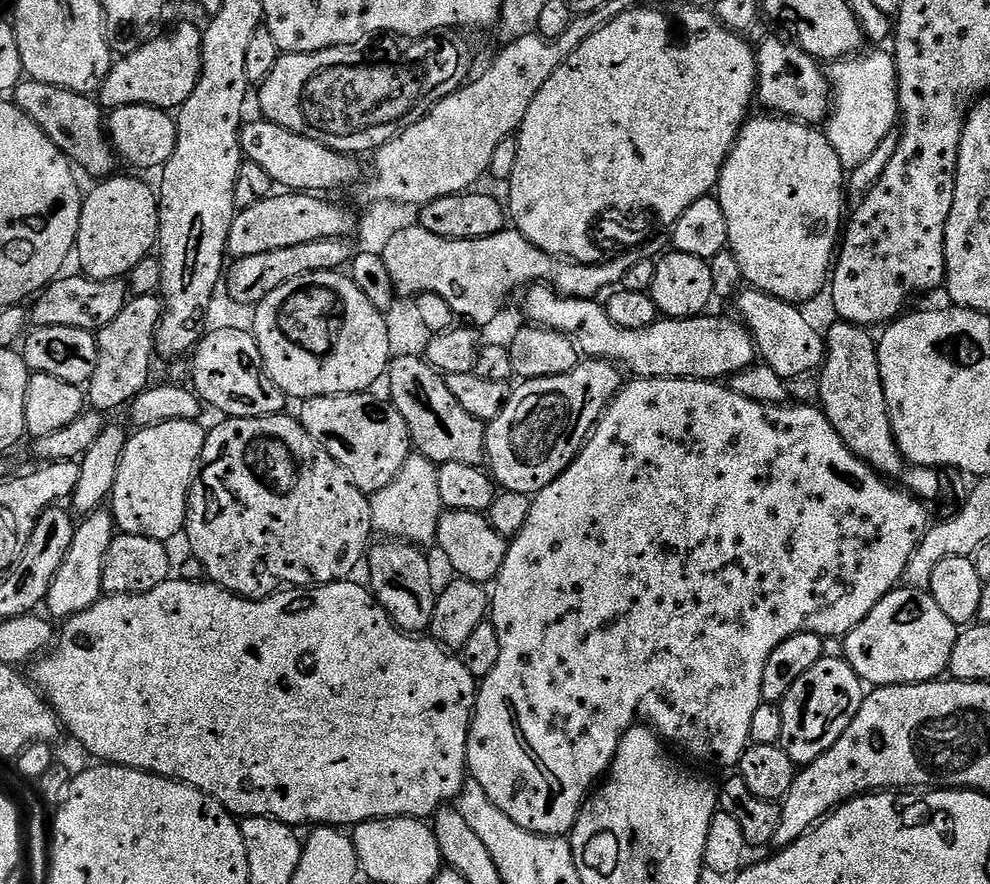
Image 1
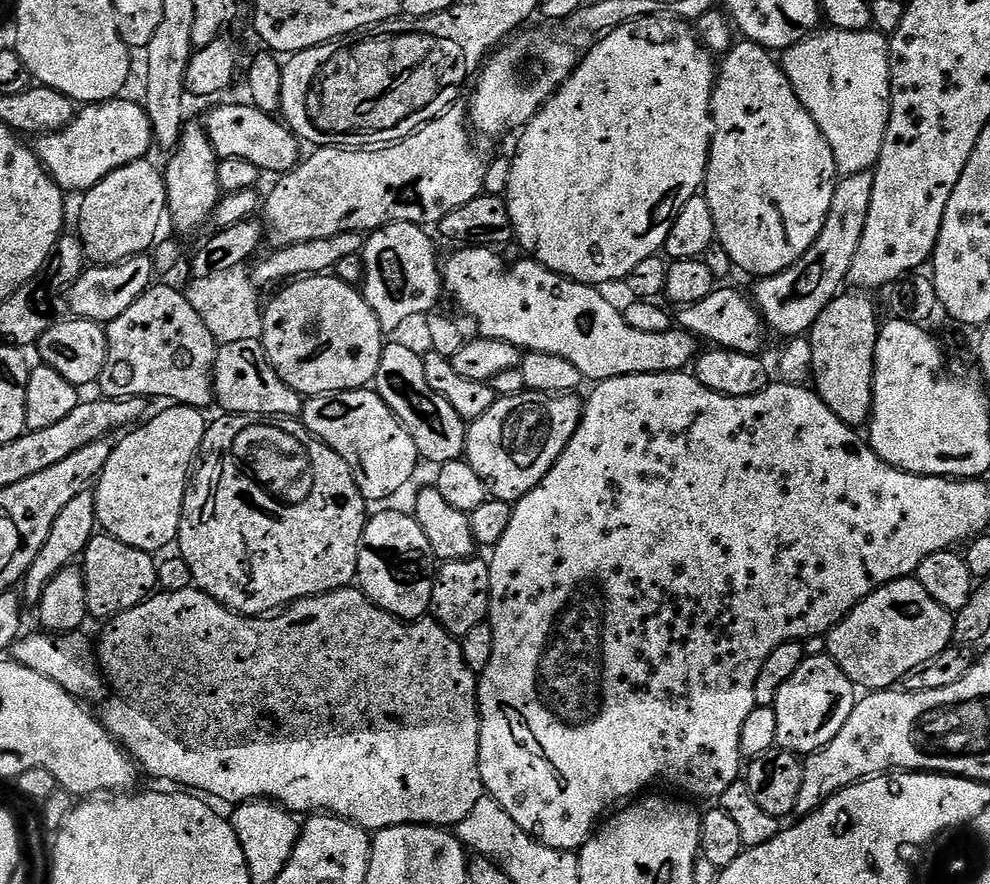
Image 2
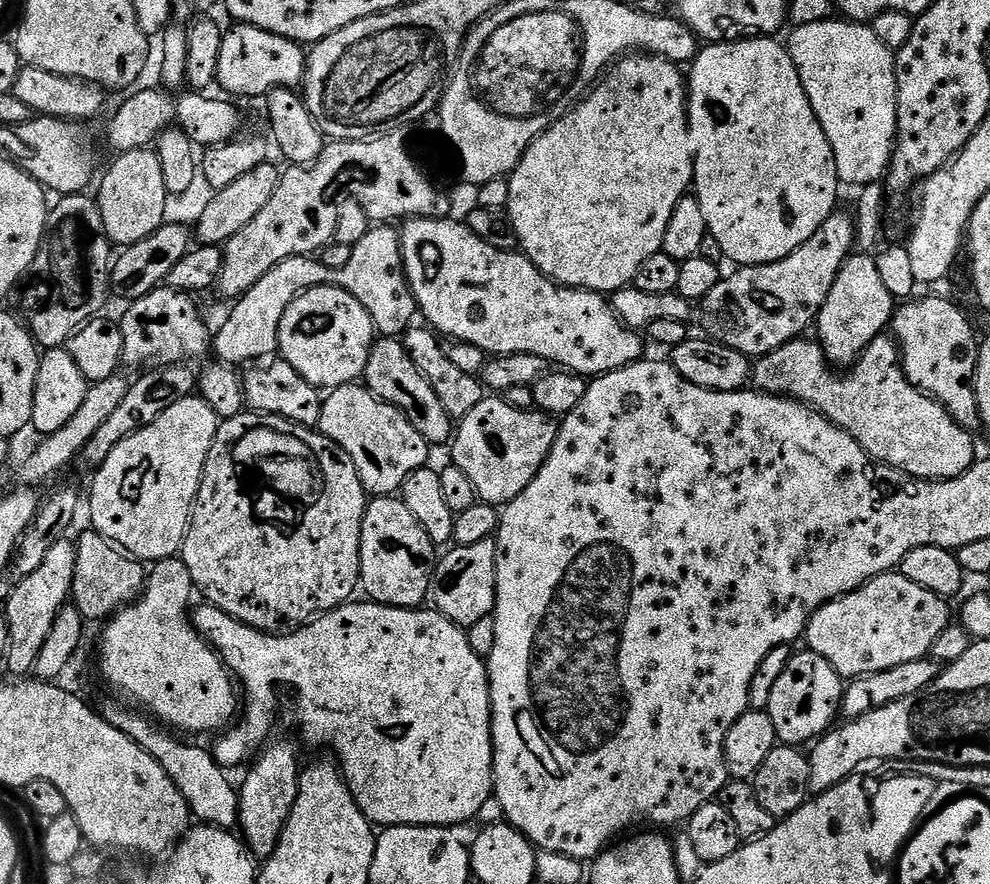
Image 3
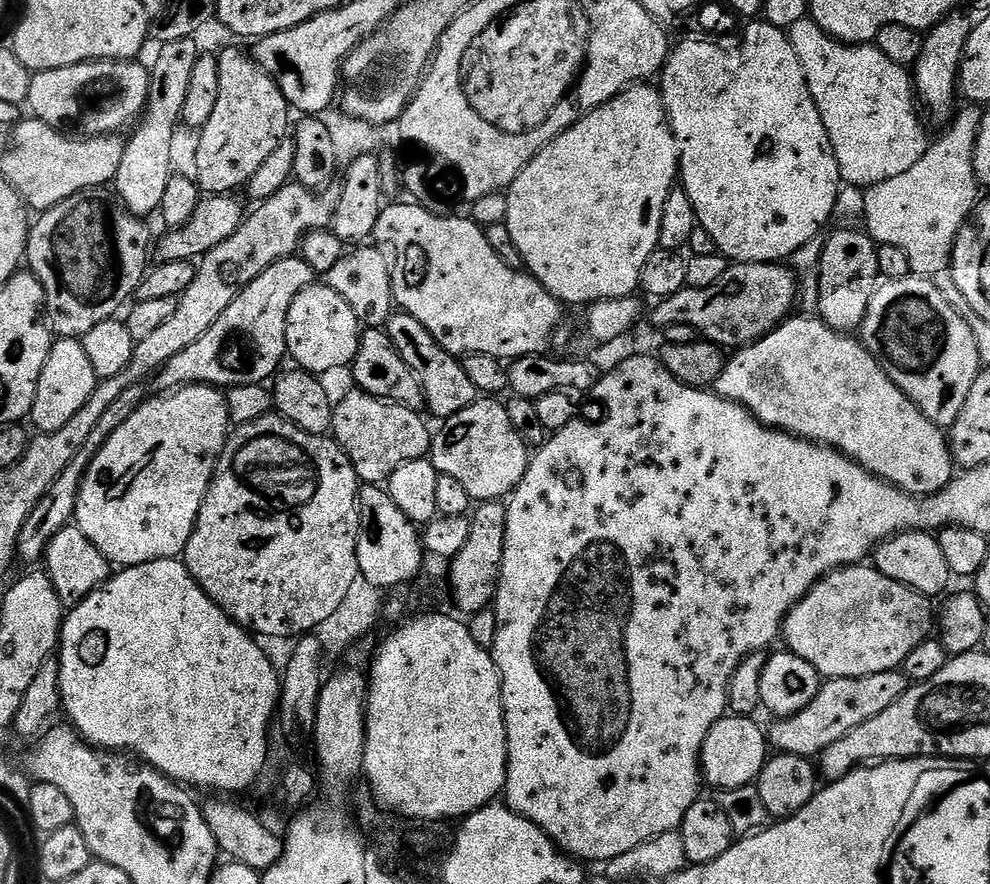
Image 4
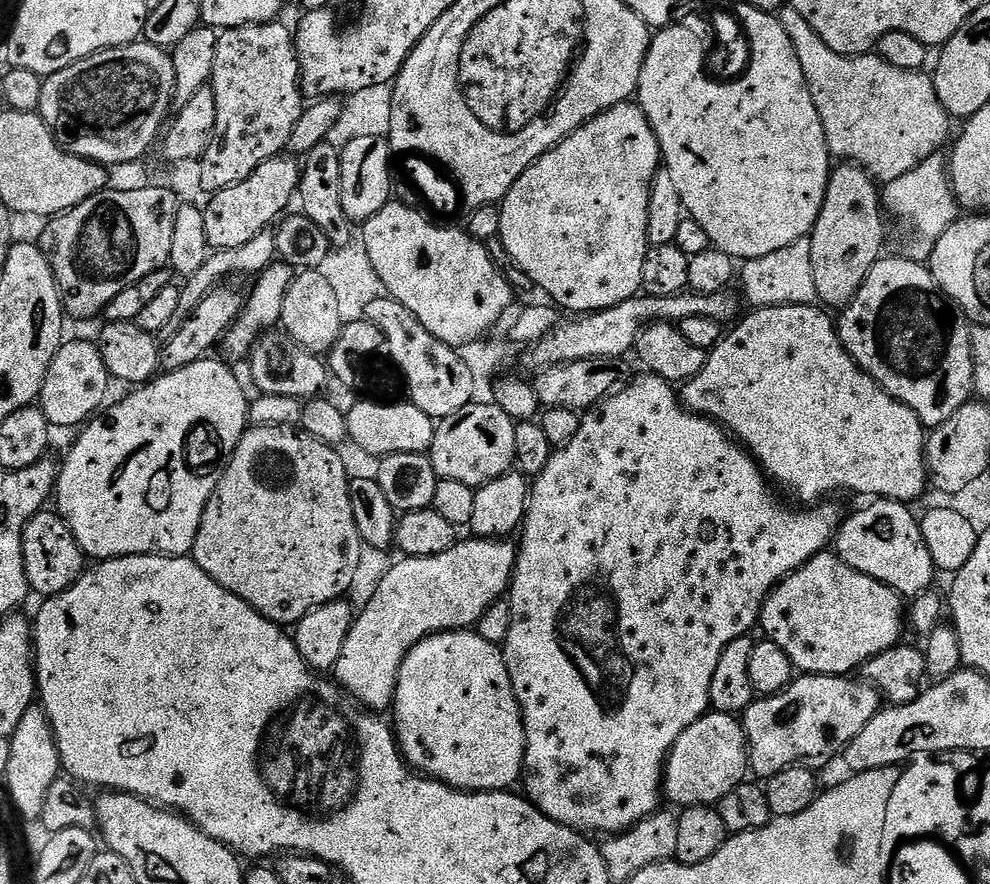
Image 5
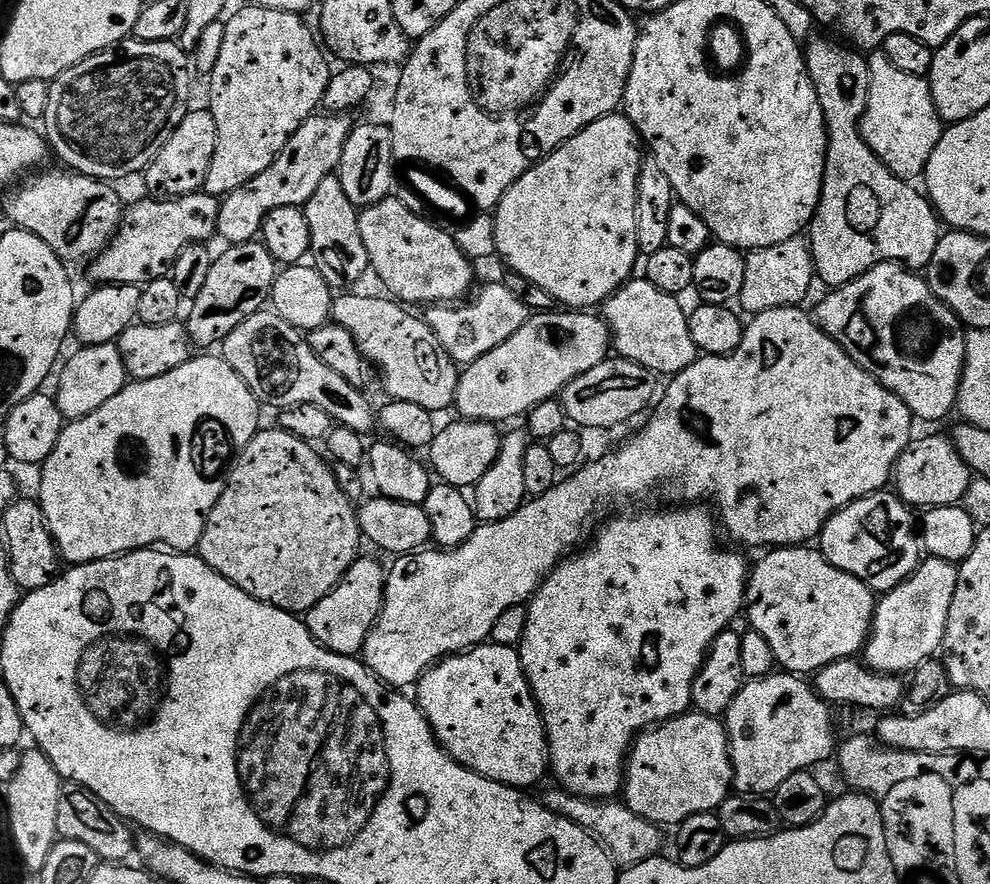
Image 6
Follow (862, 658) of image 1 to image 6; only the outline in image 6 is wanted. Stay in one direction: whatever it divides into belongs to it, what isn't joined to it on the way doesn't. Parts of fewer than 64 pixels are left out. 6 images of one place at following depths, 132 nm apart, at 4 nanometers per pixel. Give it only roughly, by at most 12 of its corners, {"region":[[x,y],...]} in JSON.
{"region":[[812,546],[753,563],[751,631],[815,674],[868,642],[877,593]]}

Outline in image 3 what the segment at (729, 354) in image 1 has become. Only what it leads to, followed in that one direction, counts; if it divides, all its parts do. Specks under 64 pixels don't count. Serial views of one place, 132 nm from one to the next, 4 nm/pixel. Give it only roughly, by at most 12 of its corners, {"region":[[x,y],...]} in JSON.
{"region":[[467,223],[399,229],[419,315],[585,378],[645,355],[607,295]]}

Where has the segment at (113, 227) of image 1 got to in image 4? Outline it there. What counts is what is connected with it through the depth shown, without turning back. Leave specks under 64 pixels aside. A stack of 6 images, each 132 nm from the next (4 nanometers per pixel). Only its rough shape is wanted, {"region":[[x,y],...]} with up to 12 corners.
{"region":[[202,48],[155,50],[148,106],[127,137],[114,191],[141,218],[159,213],[172,143]]}

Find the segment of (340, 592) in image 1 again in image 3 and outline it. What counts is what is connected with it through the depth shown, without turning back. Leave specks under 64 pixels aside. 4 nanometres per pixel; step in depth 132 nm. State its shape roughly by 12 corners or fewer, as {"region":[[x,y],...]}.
{"region":[[349,602],[295,632],[213,604],[242,689],[228,770],[279,720],[372,825],[475,821],[485,657],[441,612]]}

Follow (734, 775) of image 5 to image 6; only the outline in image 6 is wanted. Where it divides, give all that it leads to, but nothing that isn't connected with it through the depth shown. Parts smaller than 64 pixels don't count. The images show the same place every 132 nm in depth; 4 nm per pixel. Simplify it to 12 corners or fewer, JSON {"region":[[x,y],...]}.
{"region":[[689,710],[636,737],[622,803],[651,824],[716,812],[727,728]]}

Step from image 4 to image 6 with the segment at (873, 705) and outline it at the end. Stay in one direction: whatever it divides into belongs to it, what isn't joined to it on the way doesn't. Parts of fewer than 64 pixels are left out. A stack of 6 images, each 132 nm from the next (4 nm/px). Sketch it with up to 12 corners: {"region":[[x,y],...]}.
{"region":[[783,670],[730,702],[732,787],[771,797],[837,751],[833,709]]}

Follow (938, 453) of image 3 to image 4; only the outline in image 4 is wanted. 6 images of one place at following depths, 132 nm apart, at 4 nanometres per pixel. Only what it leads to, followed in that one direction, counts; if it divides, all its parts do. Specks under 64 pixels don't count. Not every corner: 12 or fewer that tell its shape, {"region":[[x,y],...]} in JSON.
{"region":[[815,315],[735,349],[716,395],[912,496],[945,429]]}

